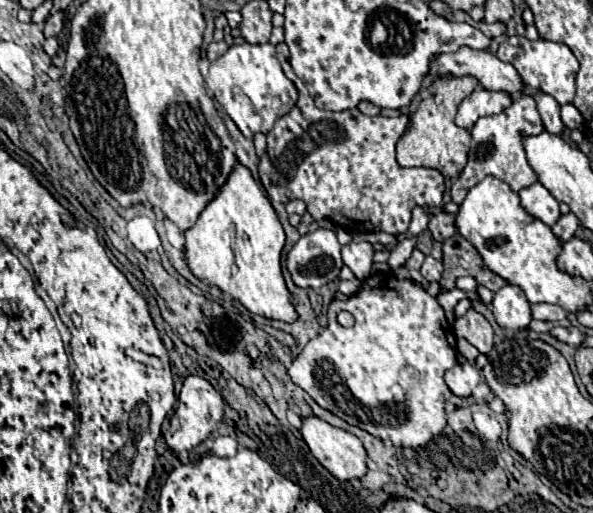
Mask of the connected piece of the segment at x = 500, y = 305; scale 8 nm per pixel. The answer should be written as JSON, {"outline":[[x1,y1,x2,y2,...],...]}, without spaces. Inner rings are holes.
{"outline":[[504,285,500,291,494,293,492,301,492,313,496,317,496,323,502,329,528,329,532,315,530,315,530,303,526,295,516,285]]}

